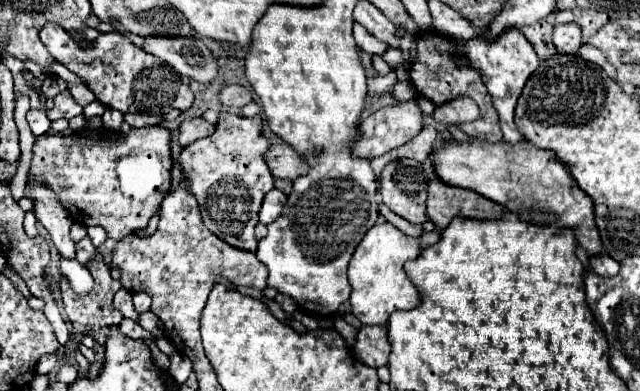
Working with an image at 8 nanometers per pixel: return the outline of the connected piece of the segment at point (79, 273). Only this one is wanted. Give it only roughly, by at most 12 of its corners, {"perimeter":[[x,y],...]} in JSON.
{"perimeter":[[60,260],[76,296],[92,292],[94,278],[76,260]]}

